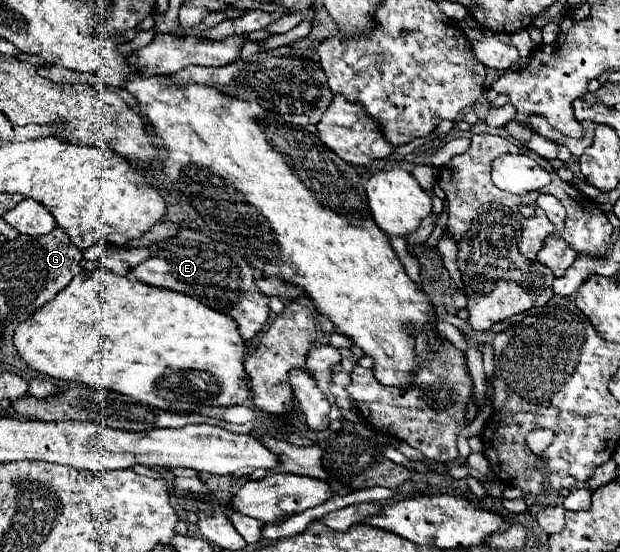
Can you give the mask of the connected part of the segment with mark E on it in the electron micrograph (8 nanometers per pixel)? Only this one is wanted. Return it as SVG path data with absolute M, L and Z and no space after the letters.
M179 228L179 232L167 238L161 246L161 254L137 264L129 274L151 286L189 294L203 304L229 314L239 324L239 332L245 342L255 338L267 324L269 298L255 286L253 268L231 246L215 242L197 230Z

